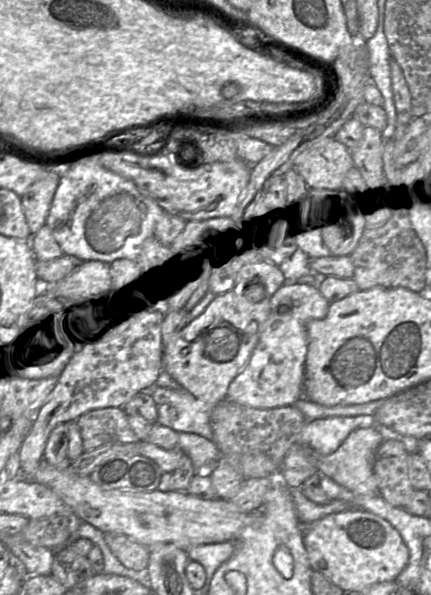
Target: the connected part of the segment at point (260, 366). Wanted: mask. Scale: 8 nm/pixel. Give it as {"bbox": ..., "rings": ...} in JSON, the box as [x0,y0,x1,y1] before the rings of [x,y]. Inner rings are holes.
{"bbox":[226,285,330,409],"rings":[[[283,285],[270,298],[270,312],[264,329],[246,366],[229,384],[226,399],[253,408],[273,409],[293,405],[303,396],[304,366],[308,351],[306,326],[309,321],[322,319],[328,313],[330,302],[320,293],[318,285]]]}

